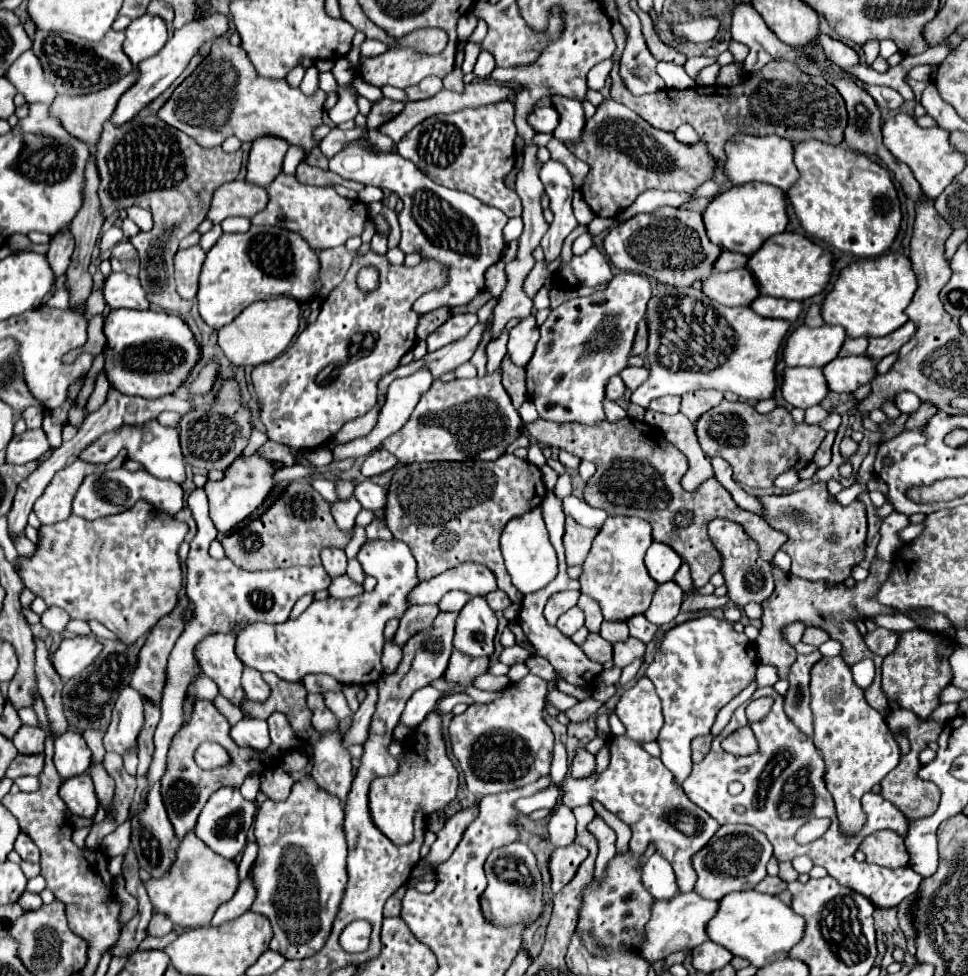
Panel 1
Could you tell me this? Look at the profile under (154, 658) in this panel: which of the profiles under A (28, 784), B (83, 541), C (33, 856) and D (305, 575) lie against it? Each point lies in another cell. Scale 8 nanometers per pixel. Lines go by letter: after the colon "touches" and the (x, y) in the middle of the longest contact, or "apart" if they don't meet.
A: apart
B: touches (162, 617)
C: apart
D: touches (166, 664)

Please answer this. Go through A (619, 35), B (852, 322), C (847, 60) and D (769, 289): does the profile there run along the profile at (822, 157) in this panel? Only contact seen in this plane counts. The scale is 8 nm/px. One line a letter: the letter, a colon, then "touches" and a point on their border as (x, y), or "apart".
A: touches (819, 141)
B: touches (873, 257)
C: apart
D: touches (820, 242)

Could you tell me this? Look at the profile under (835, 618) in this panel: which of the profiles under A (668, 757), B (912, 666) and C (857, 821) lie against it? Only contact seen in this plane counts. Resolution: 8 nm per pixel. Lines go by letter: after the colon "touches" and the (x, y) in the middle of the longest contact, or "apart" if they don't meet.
A: touches (755, 652)
B: touches (884, 694)
C: touches (871, 705)

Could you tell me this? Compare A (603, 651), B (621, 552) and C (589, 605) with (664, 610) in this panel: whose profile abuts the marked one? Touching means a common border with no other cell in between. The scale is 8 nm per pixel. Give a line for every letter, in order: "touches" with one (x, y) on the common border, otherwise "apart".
A: apart
B: touches (652, 598)
C: apart

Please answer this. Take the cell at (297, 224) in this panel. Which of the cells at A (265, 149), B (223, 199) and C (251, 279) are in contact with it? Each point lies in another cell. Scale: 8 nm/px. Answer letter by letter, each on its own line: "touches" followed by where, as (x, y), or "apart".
A: touches (274, 179)
B: touches (265, 206)
C: touches (291, 231)

